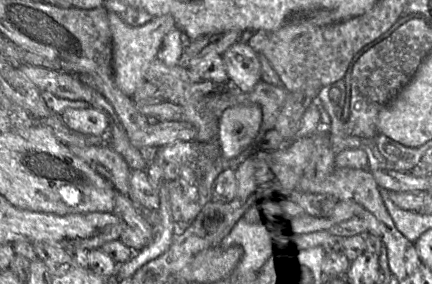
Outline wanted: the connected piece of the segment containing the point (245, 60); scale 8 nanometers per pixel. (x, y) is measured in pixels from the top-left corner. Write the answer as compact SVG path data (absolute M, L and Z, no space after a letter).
M238 40L222 55L230 82L240 91L249 92L262 79L258 53Z

